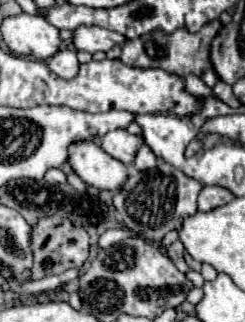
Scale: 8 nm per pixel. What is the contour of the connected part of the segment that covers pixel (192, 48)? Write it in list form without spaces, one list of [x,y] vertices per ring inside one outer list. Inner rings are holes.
[[[214,20],[214,22],[206,22],[206,26],[202,26],[202,30],[194,32],[194,34],[190,34],[188,30],[182,30],[182,28],[178,28],[172,34],[162,34],[160,30],[154,30],[150,34],[138,36],[134,40],[126,40],[126,44],[122,46],[120,60],[130,66],[162,68],[162,70],[166,70],[170,74],[178,74],[178,76],[188,76],[188,74],[202,76],[202,72],[210,66],[210,42],[218,34],[220,28],[222,28],[220,20]]]

